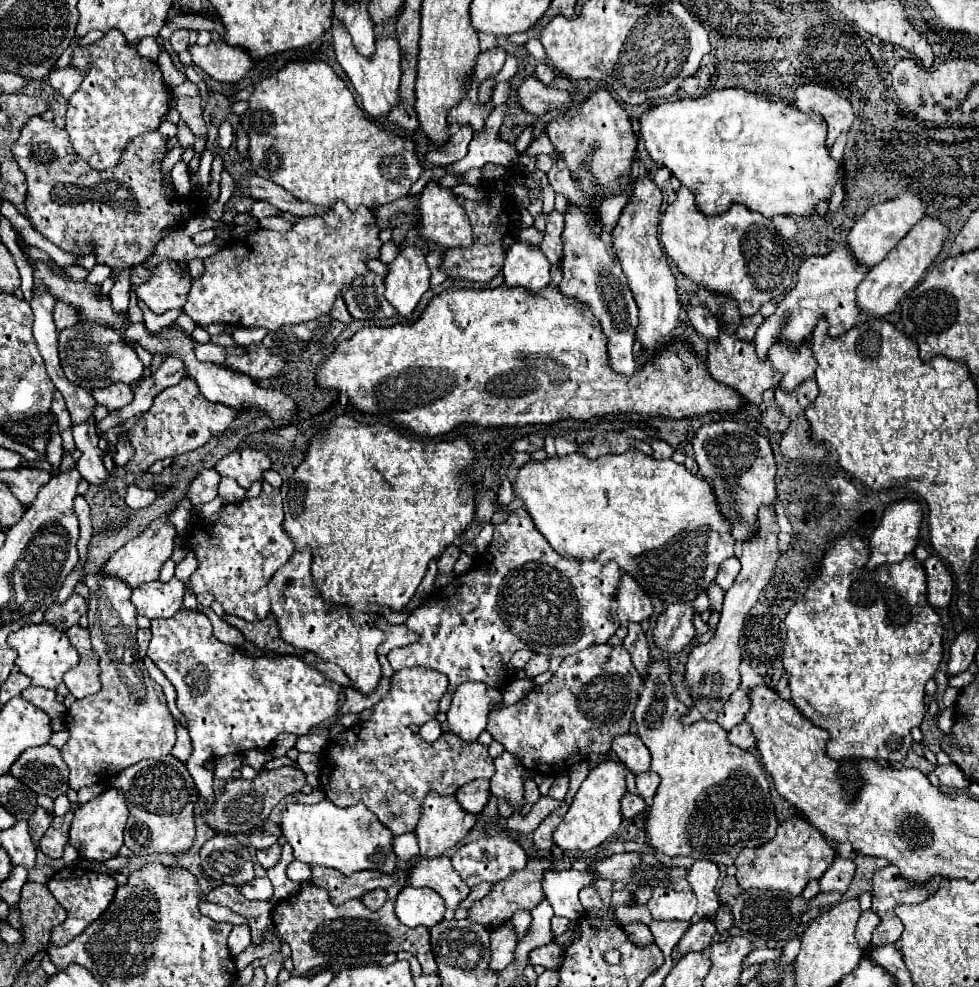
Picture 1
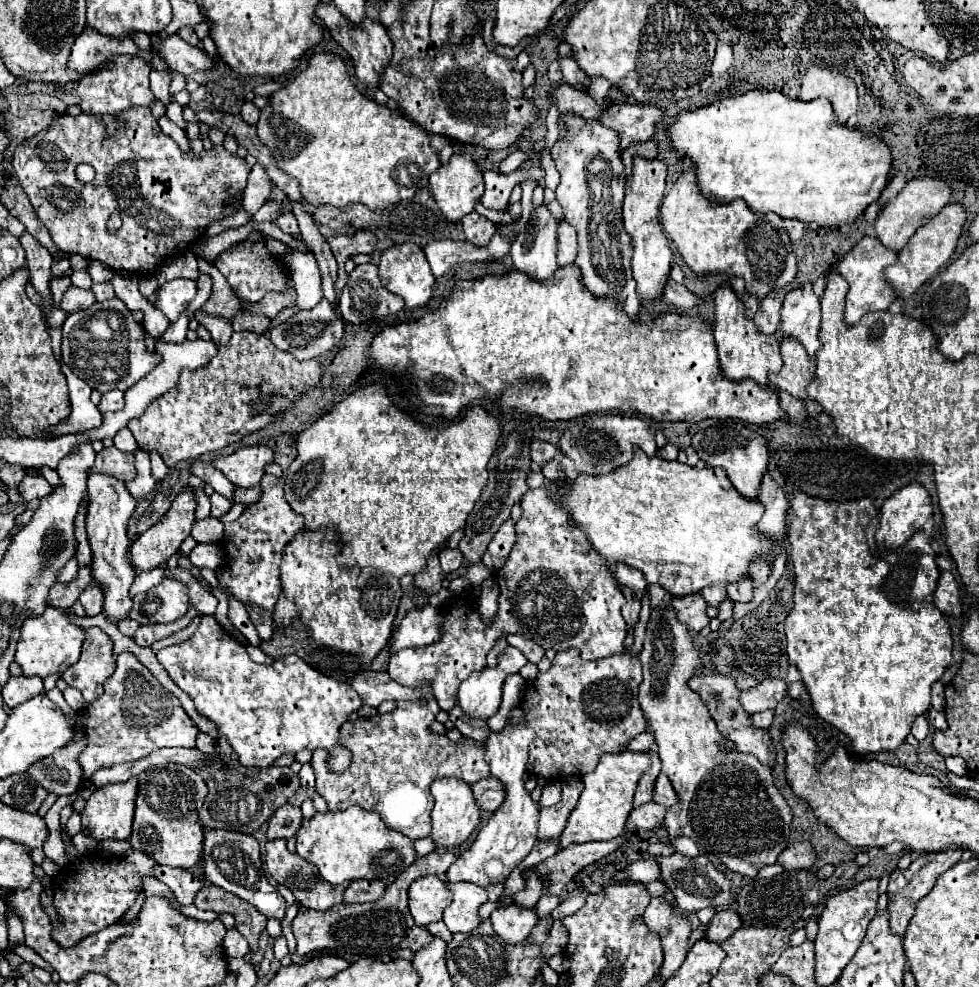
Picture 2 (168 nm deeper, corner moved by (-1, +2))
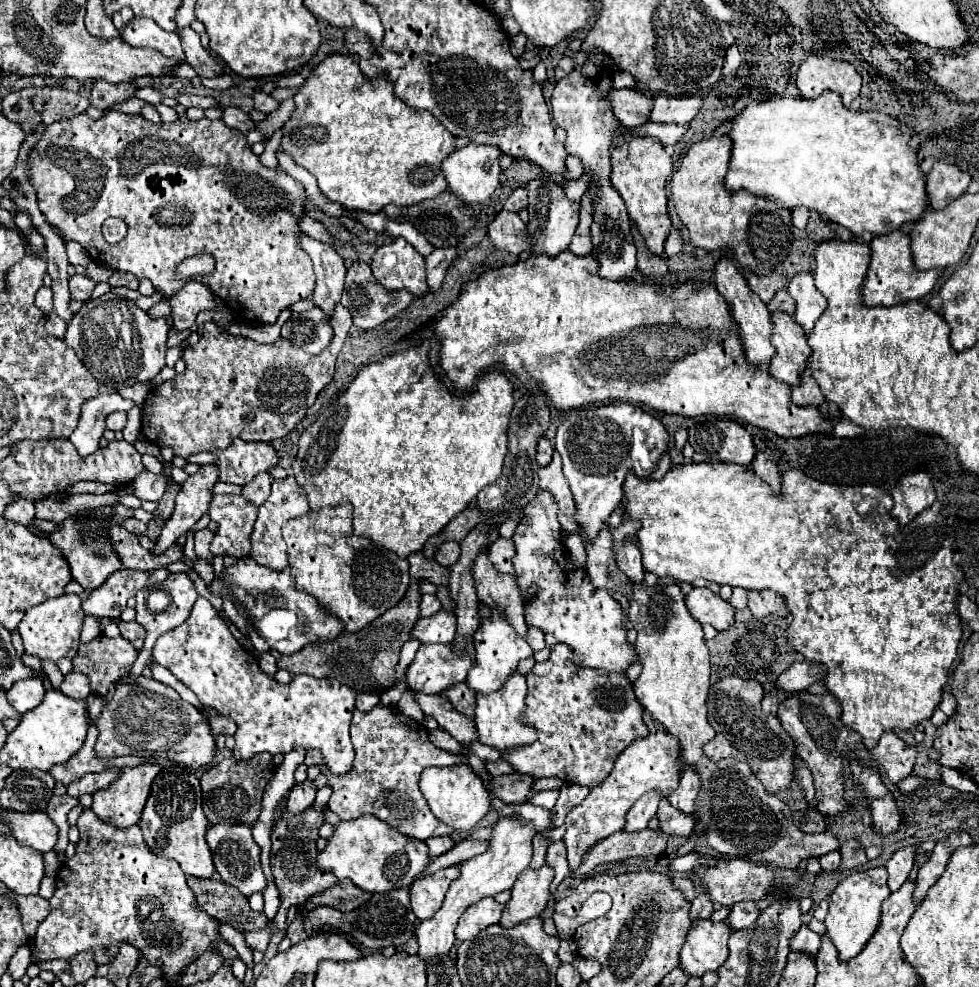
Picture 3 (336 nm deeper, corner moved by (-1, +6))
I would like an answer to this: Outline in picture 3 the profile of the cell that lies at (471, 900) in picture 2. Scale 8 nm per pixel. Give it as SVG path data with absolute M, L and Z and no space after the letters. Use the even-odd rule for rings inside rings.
M486 896L478 902L474 902L470 908L464 910L458 926L456 926L456 938L462 940L472 940L482 928L490 924L500 922L500 912L502 904L498 904L492 896Z

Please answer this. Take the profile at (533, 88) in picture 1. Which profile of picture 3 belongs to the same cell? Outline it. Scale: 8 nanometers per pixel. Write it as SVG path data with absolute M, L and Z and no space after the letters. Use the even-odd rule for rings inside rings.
M624 88L624 90L610 90L606 94L606 100L610 102L614 116L626 128L634 128L634 126L646 124L646 118L650 114L650 106L652 106L652 98L650 96L644 96L642 92Z

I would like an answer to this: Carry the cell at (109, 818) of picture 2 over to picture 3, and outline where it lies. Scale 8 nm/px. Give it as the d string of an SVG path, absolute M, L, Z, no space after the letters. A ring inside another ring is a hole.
M156 764L122 768L122 778L94 794L92 812L114 828L130 828L138 822L142 806L150 792L150 782L162 770Z

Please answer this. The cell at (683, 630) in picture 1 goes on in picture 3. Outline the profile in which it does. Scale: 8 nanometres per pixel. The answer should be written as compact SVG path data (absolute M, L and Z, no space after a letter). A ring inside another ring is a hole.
M692 588L686 594L686 606L700 624L710 624L716 630L726 630L734 622L734 608L708 588Z

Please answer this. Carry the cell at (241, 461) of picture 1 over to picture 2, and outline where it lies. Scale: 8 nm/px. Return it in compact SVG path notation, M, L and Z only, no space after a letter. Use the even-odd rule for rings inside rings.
M244 446L228 456L218 456L212 466L234 486L252 488L262 480L264 466L270 462L274 462L274 452L268 446Z

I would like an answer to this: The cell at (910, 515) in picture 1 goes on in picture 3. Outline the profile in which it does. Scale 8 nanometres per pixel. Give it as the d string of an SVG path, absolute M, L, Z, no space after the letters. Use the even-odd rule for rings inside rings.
M924 472L904 476L892 490L892 516L898 518L900 526L912 522L920 512L928 510L936 500L934 486Z

